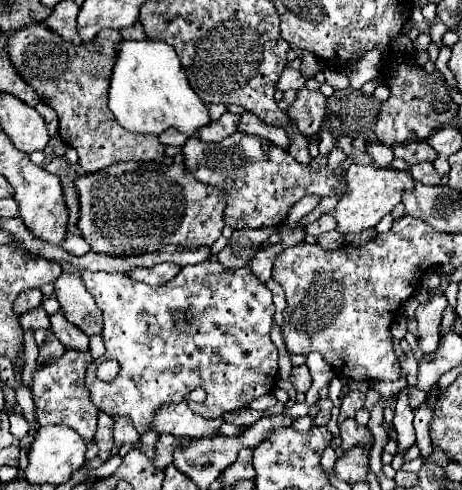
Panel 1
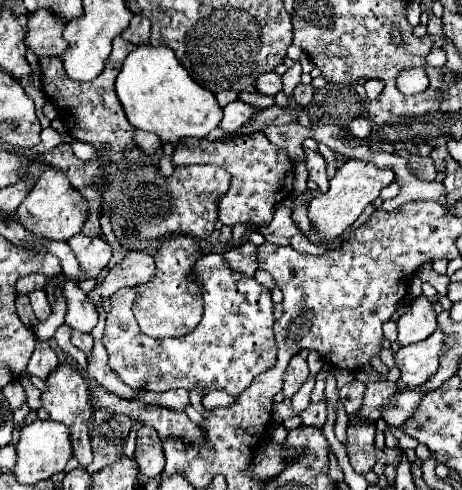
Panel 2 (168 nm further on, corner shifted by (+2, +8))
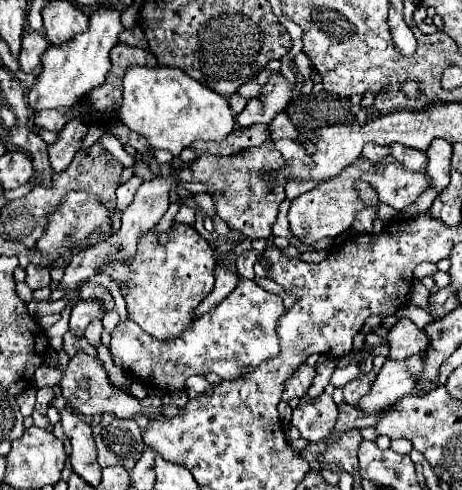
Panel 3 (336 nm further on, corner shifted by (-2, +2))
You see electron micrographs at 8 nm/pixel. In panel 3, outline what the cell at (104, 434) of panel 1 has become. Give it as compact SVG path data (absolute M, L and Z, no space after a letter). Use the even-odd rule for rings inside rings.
M115 418L107 428L101 430L101 434L95 436L95 444L101 468L123 466L131 470L145 450L141 430L135 420Z

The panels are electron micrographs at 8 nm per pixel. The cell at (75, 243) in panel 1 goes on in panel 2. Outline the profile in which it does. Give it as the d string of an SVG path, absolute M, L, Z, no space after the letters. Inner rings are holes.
M77 234L77 236L69 238L67 244L71 246L71 250L77 256L79 266L83 270L81 278L73 278L75 282L97 278L99 272L105 268L105 264L111 260L111 246L109 246L109 242L105 242L101 238Z

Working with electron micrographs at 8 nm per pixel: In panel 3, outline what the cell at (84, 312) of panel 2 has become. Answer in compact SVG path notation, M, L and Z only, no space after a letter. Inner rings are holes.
M93 320L87 328L85 328L85 338L95 346L99 340L101 340L101 330L103 330L103 324L101 324L101 320Z

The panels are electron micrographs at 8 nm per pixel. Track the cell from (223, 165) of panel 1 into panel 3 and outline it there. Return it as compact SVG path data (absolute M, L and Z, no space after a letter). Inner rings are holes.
M265 140L257 148L241 150L233 156L215 156L215 154L203 154L189 166L181 170L171 170L169 176L157 176L151 182L163 182L167 184L167 192L171 192L179 182L203 182L207 184L209 194L213 196L217 216L229 224L229 228L241 230L247 238L271 238L271 226L277 218L277 208L285 200L285 188L283 186L269 186L265 178L261 178L261 170L281 170L285 164L285 158L275 150L271 140Z

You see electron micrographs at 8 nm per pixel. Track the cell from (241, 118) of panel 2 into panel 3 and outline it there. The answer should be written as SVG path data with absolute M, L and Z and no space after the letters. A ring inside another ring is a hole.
M275 74L263 88L259 98L253 98L247 102L241 114L235 116L235 122L239 128L247 128L253 124L269 124L279 110L285 110L291 102L291 86L281 76Z

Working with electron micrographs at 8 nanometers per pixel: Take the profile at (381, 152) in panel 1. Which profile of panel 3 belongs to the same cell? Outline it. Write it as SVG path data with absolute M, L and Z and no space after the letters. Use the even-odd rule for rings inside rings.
M367 144L365 148L363 148L363 156L367 158L367 160L371 160L373 164L377 164L377 162L381 162L385 156L389 156L391 154L391 148L387 148L387 146L377 146L377 144Z

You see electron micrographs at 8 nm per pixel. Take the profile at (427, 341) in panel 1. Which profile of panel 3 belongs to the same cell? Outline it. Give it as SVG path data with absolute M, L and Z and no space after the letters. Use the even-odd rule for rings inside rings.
M401 318L391 332L387 334L389 340L389 358L393 360L405 360L429 346L429 336L417 328L411 320Z

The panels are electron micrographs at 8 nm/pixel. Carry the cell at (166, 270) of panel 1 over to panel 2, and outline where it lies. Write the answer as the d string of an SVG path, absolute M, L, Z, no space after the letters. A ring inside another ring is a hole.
M131 250L125 260L121 260L117 266L109 270L103 282L99 282L91 292L87 292L89 302L99 306L103 300L111 298L117 290L127 288L127 286L137 286L145 284L151 280L155 272L155 260L151 254Z

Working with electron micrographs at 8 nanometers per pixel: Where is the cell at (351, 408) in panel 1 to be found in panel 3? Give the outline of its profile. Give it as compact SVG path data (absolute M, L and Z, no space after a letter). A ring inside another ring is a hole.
M363 376L357 380L351 380L343 386L343 394L345 394L345 402L351 406L359 406L361 398L371 390L371 378Z

